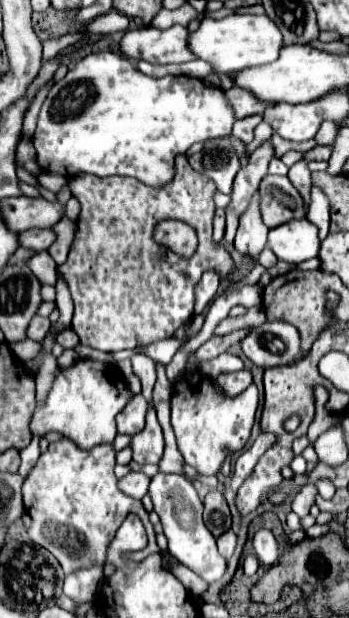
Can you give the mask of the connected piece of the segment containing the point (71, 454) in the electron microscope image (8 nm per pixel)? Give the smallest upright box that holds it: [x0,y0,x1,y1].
[23,438,159,574]

